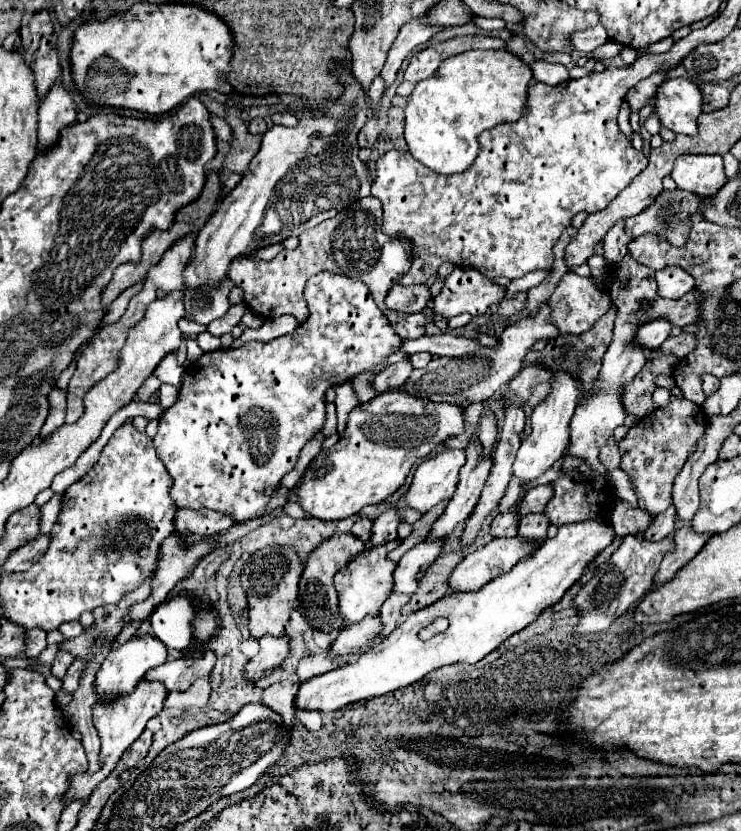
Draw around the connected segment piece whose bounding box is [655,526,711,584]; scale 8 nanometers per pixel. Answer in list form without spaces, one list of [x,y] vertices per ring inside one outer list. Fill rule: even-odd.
[[[689,526],[679,528],[673,534],[675,550],[663,558],[661,568],[655,576],[655,584],[665,584],[667,580],[671,580],[679,572],[679,568],[683,568],[689,560],[693,560],[697,556],[697,552],[705,546],[705,542],[709,538],[711,538],[711,534],[699,534]]]

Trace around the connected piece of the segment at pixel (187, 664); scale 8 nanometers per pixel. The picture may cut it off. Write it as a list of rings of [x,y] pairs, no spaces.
[[[207,650],[205,656],[201,658],[177,658],[177,660],[167,660],[165,664],[151,668],[145,678],[149,680],[161,680],[169,692],[173,690],[189,690],[189,686],[201,678],[207,676],[215,666],[215,654],[213,650]]]

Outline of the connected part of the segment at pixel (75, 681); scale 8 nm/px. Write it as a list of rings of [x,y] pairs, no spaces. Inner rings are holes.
[[[75,660],[73,666],[67,670],[67,674],[65,674],[65,678],[63,678],[63,686],[61,686],[63,692],[67,692],[67,694],[73,694],[73,692],[75,692],[75,688],[79,686],[81,670],[83,670],[83,664],[79,664],[79,660]]]

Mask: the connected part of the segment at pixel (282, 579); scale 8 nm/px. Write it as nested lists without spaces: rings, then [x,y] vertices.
[[[263,544],[255,550],[243,552],[243,572],[241,572],[241,586],[247,592],[249,600],[249,630],[253,638],[261,638],[265,634],[279,636],[285,632],[285,624],[291,612],[299,606],[299,578],[303,574],[303,560],[293,546],[277,546],[277,544]]]

